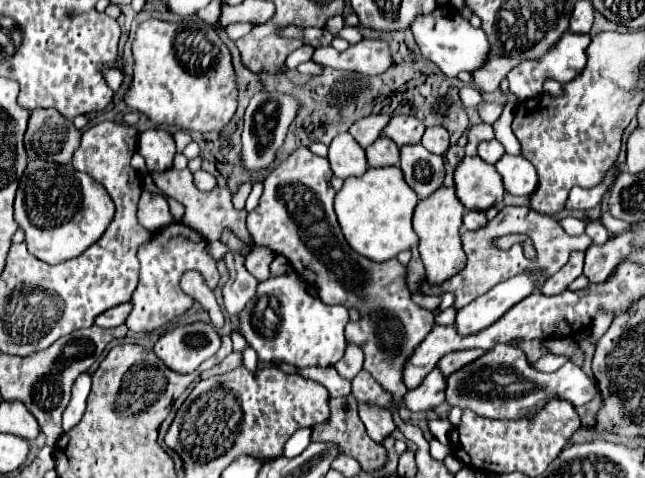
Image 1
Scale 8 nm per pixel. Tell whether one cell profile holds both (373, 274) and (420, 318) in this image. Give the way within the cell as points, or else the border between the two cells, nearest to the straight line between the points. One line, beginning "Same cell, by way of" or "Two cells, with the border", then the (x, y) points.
Same cell, by way of (404, 318), (416, 322)

